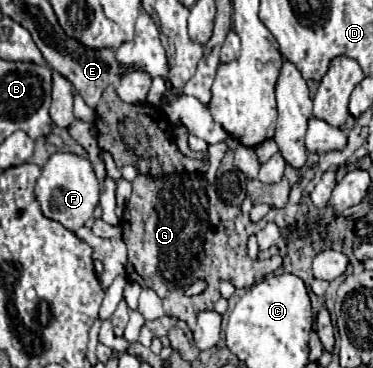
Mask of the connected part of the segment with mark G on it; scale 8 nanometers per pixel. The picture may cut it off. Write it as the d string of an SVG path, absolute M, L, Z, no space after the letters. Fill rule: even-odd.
M175 173L161 179L137 175L133 181L131 199L125 205L123 219L123 241L129 251L127 259L127 277L137 281L141 287L153 289L165 303L165 311L169 317L183 319L189 329L195 329L195 317L199 311L211 311L219 299L219 283L231 281L237 289L251 287L265 277L263 269L257 269L257 261L251 261L247 255L247 241L253 233L257 233L257 225L249 221L247 215L241 213L239 207L231 207L217 199L215 189L211 189L203 175L185 175ZM197 279L205 279L207 289L199 295L187 297L185 289Z

